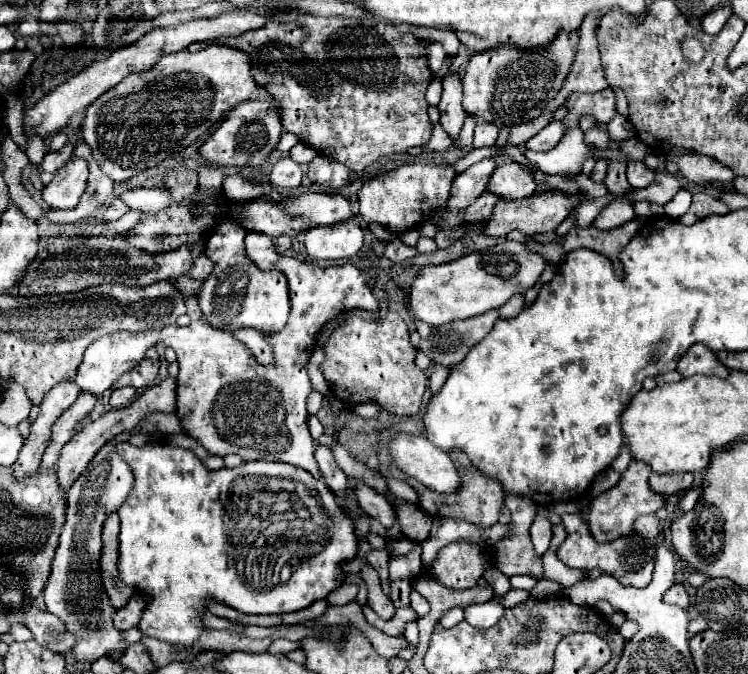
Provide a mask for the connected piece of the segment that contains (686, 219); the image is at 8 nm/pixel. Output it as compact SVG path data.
M695 193L689 211L687 211L683 217L679 217L679 221L681 221L683 225L693 225L695 221L713 215L713 213L715 213L715 201L717 201L717 199L713 199L713 197L707 195L707 193Z

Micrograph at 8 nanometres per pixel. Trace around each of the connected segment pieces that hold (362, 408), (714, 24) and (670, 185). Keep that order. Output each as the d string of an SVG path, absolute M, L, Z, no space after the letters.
M367 403L367 405L357 405L357 407L353 407L353 411L355 411L357 415L361 415L361 417L365 417L365 419L375 419L375 417L379 417L381 407L375 405L375 403Z
M729 7L718 8L701 18L701 29L706 33L719 33L731 15Z
M657 173L655 181L645 187L645 189L633 189L631 195L627 195L627 201L631 203L639 203L639 201L651 201L651 203L659 203L665 205L667 201L673 199L673 195L683 189L683 183L679 181L677 175L671 173Z

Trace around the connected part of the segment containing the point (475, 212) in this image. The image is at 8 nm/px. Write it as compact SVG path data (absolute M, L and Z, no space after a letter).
M483 193L479 199L473 201L473 205L469 205L467 213L465 213L465 221L485 221L489 217L489 211L493 209L493 203L497 203L497 195L493 193Z

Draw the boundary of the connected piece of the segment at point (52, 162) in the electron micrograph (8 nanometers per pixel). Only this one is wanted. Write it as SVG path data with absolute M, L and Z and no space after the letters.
M65 145L65 147L59 149L57 153L47 153L47 155L43 157L43 161L41 161L39 165L35 165L35 171L37 171L39 175L41 175L43 171L55 173L57 169L61 169L61 167L69 161L71 153L73 153L73 147L71 147L71 145Z

